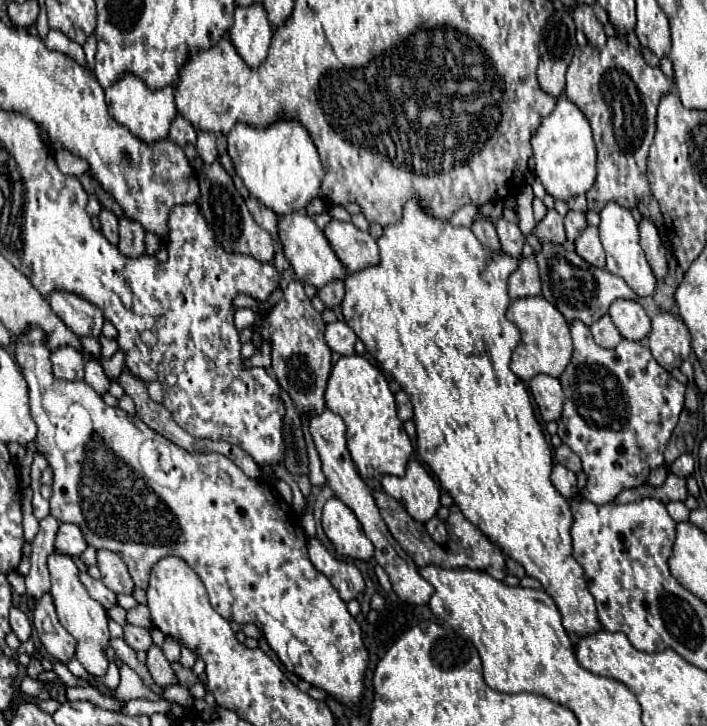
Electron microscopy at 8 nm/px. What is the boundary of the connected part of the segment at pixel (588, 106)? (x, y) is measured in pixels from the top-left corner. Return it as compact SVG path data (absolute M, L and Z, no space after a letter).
M609 36L603 50L597 50L589 44L575 48L573 62L567 68L567 86L565 96L585 114L593 128L593 140L597 146L597 178L591 190L587 192L589 210L601 212L607 202L617 202L625 208L635 208L639 202L649 204L651 190L645 176L647 170L647 152L655 134L655 114L661 96L671 90L671 80L661 72L661 68L651 68L645 64L643 56L617 36Z

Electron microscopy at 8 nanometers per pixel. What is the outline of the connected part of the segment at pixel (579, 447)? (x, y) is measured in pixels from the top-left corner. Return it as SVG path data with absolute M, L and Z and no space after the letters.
M579 320L571 324L571 338L575 346L573 358L559 376L559 382L565 390L565 406L557 434L583 462L587 486L581 490L581 496L593 504L607 504L613 502L621 490L647 484L649 472L663 464L665 444L669 442L683 410L685 386L655 362L645 344L621 340L615 350L605 350L595 344L589 328Z

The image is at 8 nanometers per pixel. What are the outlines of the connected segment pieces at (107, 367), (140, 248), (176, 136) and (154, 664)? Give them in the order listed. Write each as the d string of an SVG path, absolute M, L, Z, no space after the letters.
M117 350L111 358L99 358L99 364L103 366L103 372L107 374L107 378L115 380L123 370L123 360L125 360L125 354Z
M127 216L119 218L119 250L125 256L137 258L145 254L145 230L137 220Z
M177 116L171 124L171 130L169 130L169 138L179 144L179 146L185 146L187 142L195 142L197 140L197 130L183 118L183 116Z
M151 646L151 650L147 652L147 668L149 668L153 680L161 688L169 688L169 686L177 684L177 674L173 672L171 662L163 656L159 646Z

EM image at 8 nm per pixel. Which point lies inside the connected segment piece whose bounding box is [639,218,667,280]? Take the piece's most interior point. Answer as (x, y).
(650, 242)

